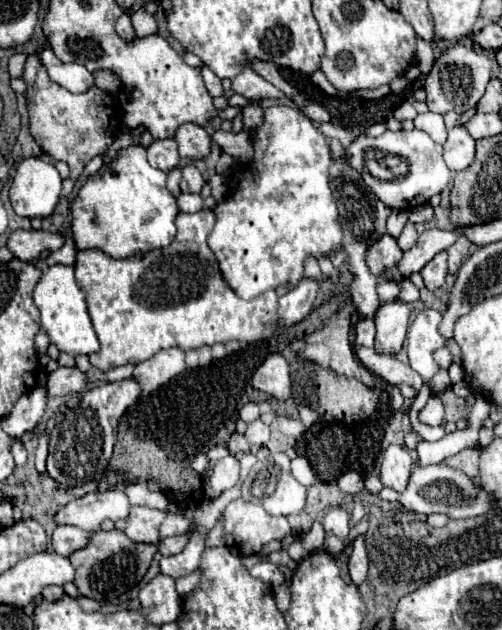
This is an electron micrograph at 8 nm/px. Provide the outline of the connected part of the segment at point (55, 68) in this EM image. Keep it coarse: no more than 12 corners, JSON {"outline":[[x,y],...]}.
{"outline":[[46,43],[34,53],[54,83],[72,93],[94,85],[84,65],[62,63]]}

